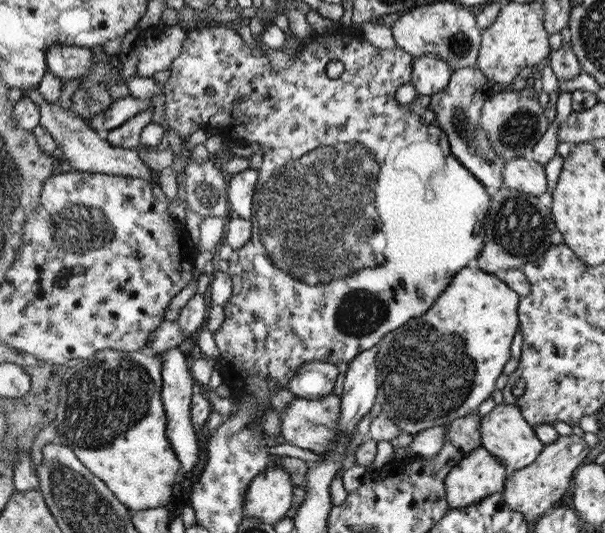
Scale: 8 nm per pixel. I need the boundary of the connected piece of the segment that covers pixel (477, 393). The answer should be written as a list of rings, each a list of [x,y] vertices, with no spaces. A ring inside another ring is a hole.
[[[464,267],[444,292],[425,316],[418,316],[417,320],[413,318],[403,327],[388,332],[377,344],[379,387],[376,400],[383,413],[401,430],[412,435],[460,419],[491,396],[495,380],[501,376],[503,366],[511,356],[511,340],[519,326],[517,311],[522,297],[505,281],[497,280],[493,273]]]

